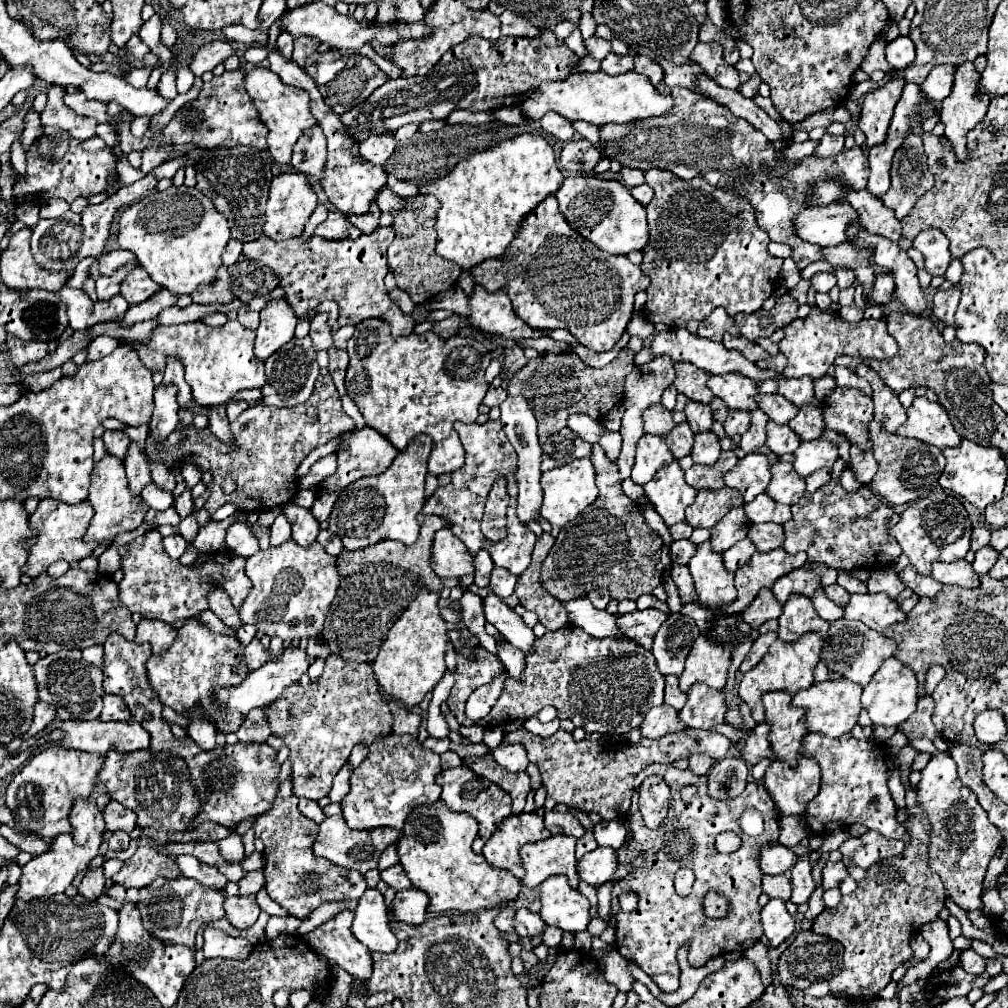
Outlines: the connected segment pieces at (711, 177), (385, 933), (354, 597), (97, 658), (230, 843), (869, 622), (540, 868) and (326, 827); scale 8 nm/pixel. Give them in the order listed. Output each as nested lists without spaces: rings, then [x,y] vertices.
[[[673,87],[671,97],[673,111],[669,115],[647,117],[621,125],[609,123],[599,127],[599,147],[605,157],[619,161],[623,167],[641,171],[651,167],[667,169],[683,179],[701,175],[719,189],[739,193],[751,201],[757,213],[757,223],[763,231],[769,233],[771,241],[791,245],[791,257],[799,269],[805,269],[807,263],[819,261],[821,247],[799,241],[795,233],[791,233],[791,217],[795,217],[799,209],[807,207],[803,205],[803,193],[807,193],[807,185],[811,185],[815,177],[833,177],[835,173],[843,173],[853,189],[863,189],[869,177],[869,161],[863,155],[863,149],[845,149],[831,159],[817,159],[811,155],[781,177],[777,175],[781,153],[775,153],[773,145],[763,137],[763,133],[747,125],[747,121],[735,117],[725,105],[719,105],[713,99],[701,97],[699,93],[691,93],[683,87]]]
[[[367,889],[359,899],[351,931],[369,951],[393,953],[397,949],[397,937],[389,927],[389,909],[377,889]]]
[[[419,513],[419,525],[419,539],[411,547],[403,547],[399,541],[381,541],[359,551],[343,551],[337,557],[341,583],[323,625],[323,639],[329,643],[333,653],[341,655],[345,661],[367,659],[373,663],[391,625],[423,587],[431,591],[441,591],[445,585],[461,587],[459,579],[439,579],[429,565],[433,535],[441,527],[447,527],[447,523],[441,517]]]
[[[93,645],[93,647],[83,649],[83,659],[91,665],[101,667],[103,665],[103,645]]]
[[[231,833],[229,837],[216,842],[216,844],[219,847],[219,852],[227,861],[243,861],[244,844],[241,835]]]
[[[885,593],[851,595],[849,605],[845,605],[843,609],[845,609],[845,619],[861,621],[875,631],[883,631],[893,623],[907,621],[907,613],[901,611],[899,603]]]
[[[553,835],[549,839],[529,843],[521,847],[521,861],[525,867],[523,885],[529,889],[539,887],[551,875],[567,875],[569,883],[577,887],[577,859],[575,859],[575,837],[569,835]]]
[[[341,815],[327,817],[319,825],[319,837],[313,845],[313,853],[317,857],[325,857],[333,861],[335,865],[341,865],[345,869],[357,869],[359,873],[367,873],[369,869],[377,869],[381,853],[399,839],[401,831],[397,829],[365,829],[365,831],[353,831],[347,827]]]

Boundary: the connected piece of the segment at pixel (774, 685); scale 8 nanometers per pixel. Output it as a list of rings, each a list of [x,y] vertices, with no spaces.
[[[807,633],[795,643],[785,643],[785,641],[777,639],[769,647],[767,655],[751,671],[747,671],[743,675],[743,679],[739,683],[739,697],[749,705],[751,716],[757,723],[765,721],[765,711],[761,701],[763,693],[767,693],[767,691],[797,693],[797,691],[813,685],[813,671],[821,659],[821,647],[823,647],[823,639],[817,633]]]

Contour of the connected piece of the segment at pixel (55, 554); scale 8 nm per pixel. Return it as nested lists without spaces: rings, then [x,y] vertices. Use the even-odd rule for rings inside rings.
[[[43,499],[39,501],[39,507],[29,518],[29,524],[38,531],[38,536],[33,545],[29,547],[27,562],[23,566],[23,573],[31,578],[39,576],[47,571],[47,567],[53,561],[65,559],[69,563],[77,563],[93,553],[97,543],[85,543],[83,535],[89,527],[89,521],[93,517],[93,509],[89,501],[83,501],[79,505],[67,505],[55,499]]]

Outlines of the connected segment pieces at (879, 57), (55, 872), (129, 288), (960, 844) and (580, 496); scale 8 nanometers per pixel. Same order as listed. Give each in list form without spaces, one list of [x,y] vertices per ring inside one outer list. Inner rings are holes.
[[[879,37],[879,39],[873,41],[871,51],[867,53],[867,57],[865,57],[863,63],[861,63],[861,69],[863,69],[865,73],[873,73],[875,69],[881,69],[881,71],[889,71],[889,69],[891,69],[891,67],[885,63],[885,57],[883,57],[885,45],[887,45],[887,41],[885,41],[883,37]]]
[[[93,799],[75,801],[75,805],[71,809],[69,821],[71,821],[73,833],[55,837],[55,841],[51,845],[51,851],[47,851],[45,855],[33,857],[23,867],[21,877],[19,877],[17,899],[33,901],[33,899],[39,899],[39,897],[53,897],[55,893],[63,893],[71,885],[71,881],[75,879],[75,875],[81,873],[81,871],[85,871],[89,867],[91,859],[99,853],[99,847],[101,847],[101,841],[103,841],[101,835],[105,831],[105,825],[103,825],[103,815],[97,809],[95,801]]]
[[[135,267],[127,279],[121,285],[121,295],[129,301],[129,305],[139,305],[153,297],[159,291],[159,285],[147,277],[147,271],[143,267]]]
[[[937,751],[931,755],[931,761],[921,771],[923,779],[919,783],[917,799],[921,807],[931,817],[931,849],[929,863],[931,869],[943,879],[945,891],[963,911],[983,909],[983,881],[987,873],[987,865],[995,855],[1003,835],[1001,831],[987,819],[987,813],[979,805],[975,793],[961,783],[957,777],[957,767],[953,757],[947,751]]]
[[[575,459],[571,465],[563,465],[559,469],[551,469],[541,475],[541,489],[543,489],[543,505],[539,515],[547,519],[551,525],[567,525],[573,521],[581,511],[585,511],[599,495],[595,485],[595,469],[589,459]]]

